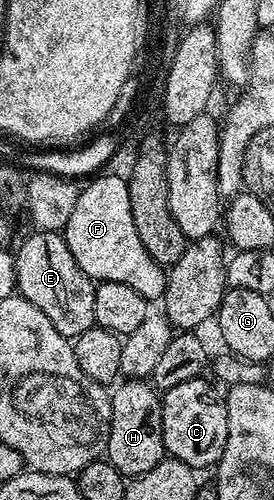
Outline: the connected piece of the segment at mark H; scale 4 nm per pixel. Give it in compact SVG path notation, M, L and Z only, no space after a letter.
M124 380L111 391L110 397L112 419L110 420L110 436L106 451L107 461L111 462L112 466L118 468L118 472L125 476L150 472L150 468L161 465L166 458L163 446L161 395L156 387L147 381Z

